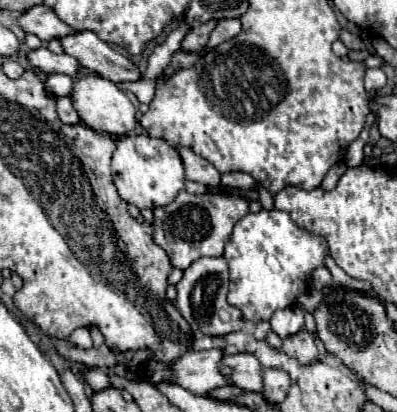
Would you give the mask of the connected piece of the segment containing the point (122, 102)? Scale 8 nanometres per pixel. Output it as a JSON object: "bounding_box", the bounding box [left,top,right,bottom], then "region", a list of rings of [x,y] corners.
{"bounding_box":[71,74,137,136],"region":[[[97,74],[79,76],[75,80],[75,90],[73,90],[71,98],[73,98],[75,110],[79,112],[79,118],[95,132],[107,132],[111,136],[125,136],[137,124],[135,106],[131,104],[131,100],[123,94],[123,90],[117,84],[113,84],[111,80],[105,80]]]}

